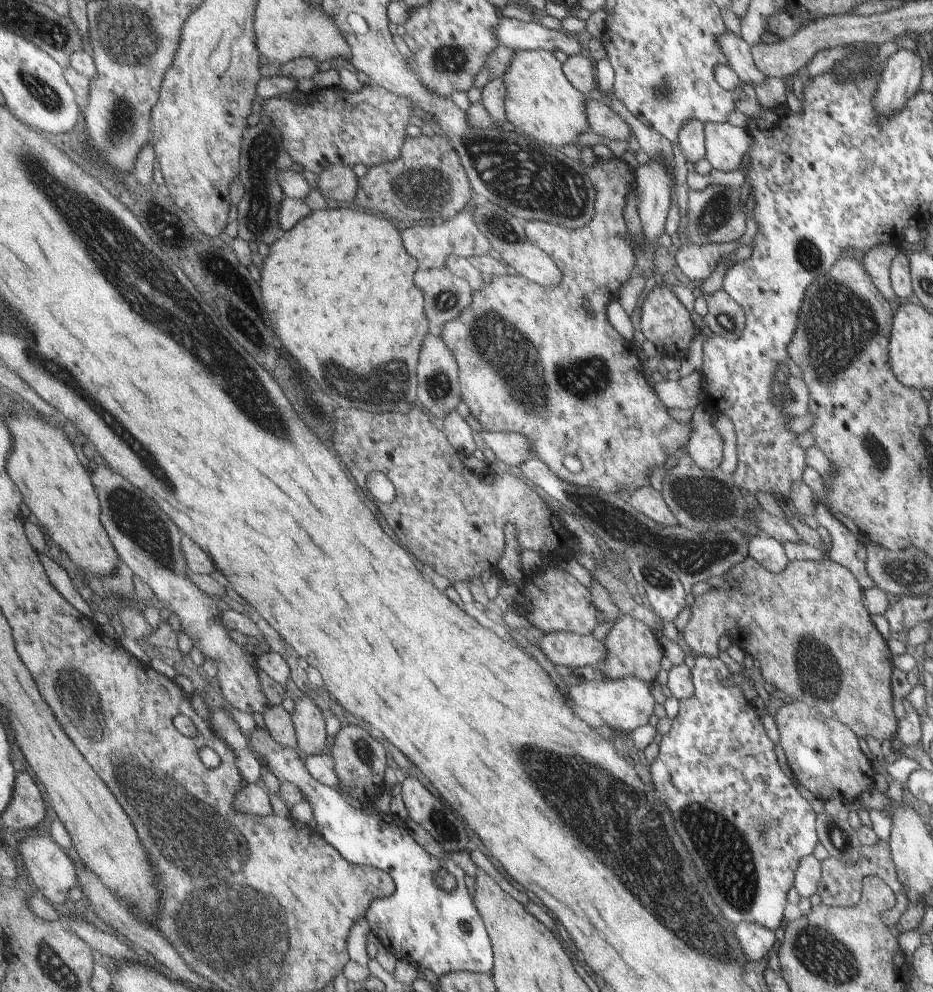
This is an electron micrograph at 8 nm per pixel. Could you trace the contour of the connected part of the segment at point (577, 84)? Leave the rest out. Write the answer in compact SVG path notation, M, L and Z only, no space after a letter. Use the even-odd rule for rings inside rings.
M587 53L569 55L563 62L562 69L569 84L585 98L596 94L596 79Z

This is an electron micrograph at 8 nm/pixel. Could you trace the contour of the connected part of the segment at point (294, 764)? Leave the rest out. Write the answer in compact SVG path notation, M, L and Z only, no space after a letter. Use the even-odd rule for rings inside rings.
M255 728L250 732L250 742L268 767L269 770L280 783L288 782L297 785L303 792L306 800L313 809L315 815L315 829L319 831L351 864L367 865L391 875L394 882L394 890L387 897L381 900L375 899L370 902L367 914L364 917L370 926L370 931L378 938L379 942L393 952L397 960L406 960L417 968L419 966L429 968L436 976L453 973L455 971L469 971L476 973L489 972L492 965L492 948L483 921L479 913L471 904L471 896L465 890L463 884L463 870L457 868L453 861L445 858L443 862L433 862L433 857L427 854L409 834L407 821L401 820L392 814L386 815L381 812L377 814L365 814L363 808L355 809L341 796L337 788L324 785L317 777L311 774L307 768L304 756L299 749L282 745L274 740L274 736L267 728ZM439 868L445 868L455 878L457 888L452 892L439 890L433 880L433 875Z

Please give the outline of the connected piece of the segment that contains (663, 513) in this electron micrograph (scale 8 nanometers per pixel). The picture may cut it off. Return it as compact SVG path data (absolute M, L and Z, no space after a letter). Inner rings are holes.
M651 485L633 489L628 503L655 523L663 525L676 524L674 516L669 512L665 503L663 503L663 499L661 499L661 493L651 487Z

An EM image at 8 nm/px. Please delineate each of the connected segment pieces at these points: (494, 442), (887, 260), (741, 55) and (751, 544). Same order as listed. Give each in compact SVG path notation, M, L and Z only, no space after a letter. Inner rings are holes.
M484 430L483 433L480 433L480 437L485 442L485 446L493 450L502 466L516 466L517 462L524 463L531 458L528 440L521 433L500 433Z
M875 245L862 256L862 265L866 273L882 295L888 300L896 303L896 296L890 285L889 267L898 248L893 245Z
M728 30L723 31L718 36L718 45L727 59L728 66L738 76L739 82L759 84L766 79L764 74L755 68L750 46L743 41L742 36Z
M762 533L755 535L748 542L748 556L771 573L783 570L789 561L784 553L782 543Z

